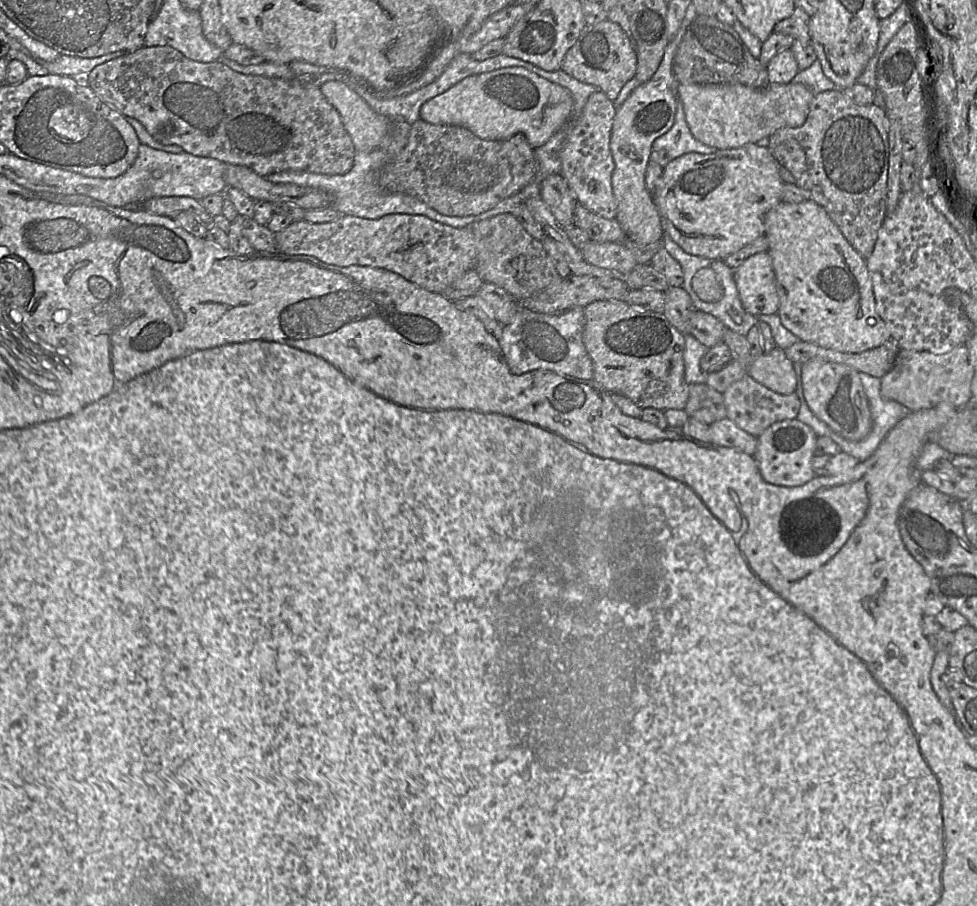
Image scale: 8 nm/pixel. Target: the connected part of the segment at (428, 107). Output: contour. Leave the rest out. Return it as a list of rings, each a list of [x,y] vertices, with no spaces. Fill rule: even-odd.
[[[507,67],[464,78],[427,100],[420,108],[420,118],[431,124],[464,127],[484,140],[506,140],[520,134],[535,149],[571,120],[572,109],[569,90],[522,67]]]

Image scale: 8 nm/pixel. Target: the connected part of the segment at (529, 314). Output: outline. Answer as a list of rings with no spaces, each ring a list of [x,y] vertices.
[[[519,307],[512,321],[509,324],[503,326],[502,336],[501,338],[498,339],[499,345],[501,347],[501,350],[503,352],[505,361],[507,363],[510,372],[515,375],[521,375],[526,372],[534,371],[534,370],[549,370],[562,376],[569,376],[572,378],[576,378],[578,380],[592,381],[593,364],[582,340],[583,322],[584,322],[584,308],[572,308],[559,314],[549,315],[549,314],[542,314],[542,313],[531,311],[529,309]]]

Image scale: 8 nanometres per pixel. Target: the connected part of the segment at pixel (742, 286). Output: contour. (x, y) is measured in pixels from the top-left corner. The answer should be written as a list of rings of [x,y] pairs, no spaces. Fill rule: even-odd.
[[[755,254],[734,270],[743,308],[753,316],[777,314],[779,295],[770,255]]]

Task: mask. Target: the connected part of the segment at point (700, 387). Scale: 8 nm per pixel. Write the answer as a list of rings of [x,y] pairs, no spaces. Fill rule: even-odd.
[[[704,382],[689,385],[684,411],[688,417],[708,426],[727,417],[723,394]]]

